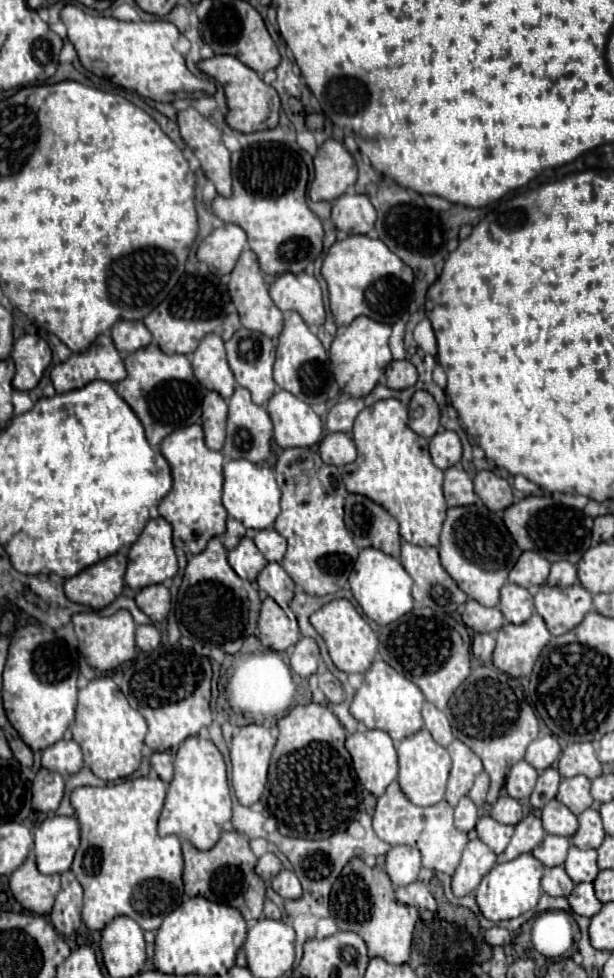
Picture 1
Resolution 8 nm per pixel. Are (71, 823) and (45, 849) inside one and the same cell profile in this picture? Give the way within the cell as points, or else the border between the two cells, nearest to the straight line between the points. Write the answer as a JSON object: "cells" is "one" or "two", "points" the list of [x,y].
{"cells":"one","points":[[55,837],[46,848]]}

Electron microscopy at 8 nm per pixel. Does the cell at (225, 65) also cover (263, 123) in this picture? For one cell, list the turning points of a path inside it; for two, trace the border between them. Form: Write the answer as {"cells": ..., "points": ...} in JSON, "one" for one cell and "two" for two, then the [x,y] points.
{"cells":"one","points":[[250,98],[256,126]]}

